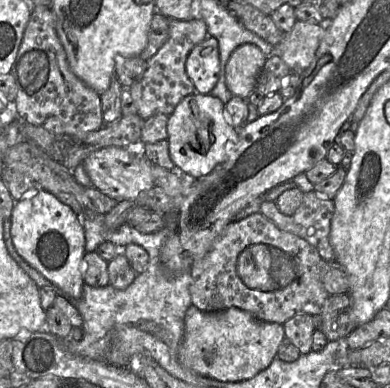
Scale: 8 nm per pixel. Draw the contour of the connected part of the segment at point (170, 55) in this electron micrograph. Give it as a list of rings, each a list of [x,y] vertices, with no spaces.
[[[201,18],[190,20],[168,19],[168,38],[157,53],[146,62],[142,79],[129,88],[137,112],[146,120],[157,114],[169,116],[179,102],[195,92],[194,85],[185,70],[185,62],[190,51],[207,38],[207,28]]]

